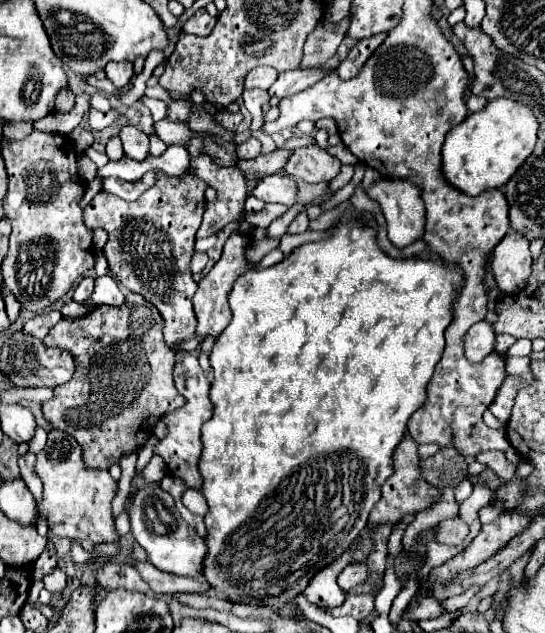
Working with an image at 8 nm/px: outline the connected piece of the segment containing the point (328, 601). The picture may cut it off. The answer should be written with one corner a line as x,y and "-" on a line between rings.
355,545
349,549
349,553
345,557
339,557
337,561
333,561
333,565
329,565
329,569
323,569
323,573
317,573
317,577
313,577
309,587
303,591
303,595
307,597
309,603
313,603
329,613
331,607
335,609
337,605
341,605
345,601
345,591
337,585
337,575
351,563
353,551
355,551

